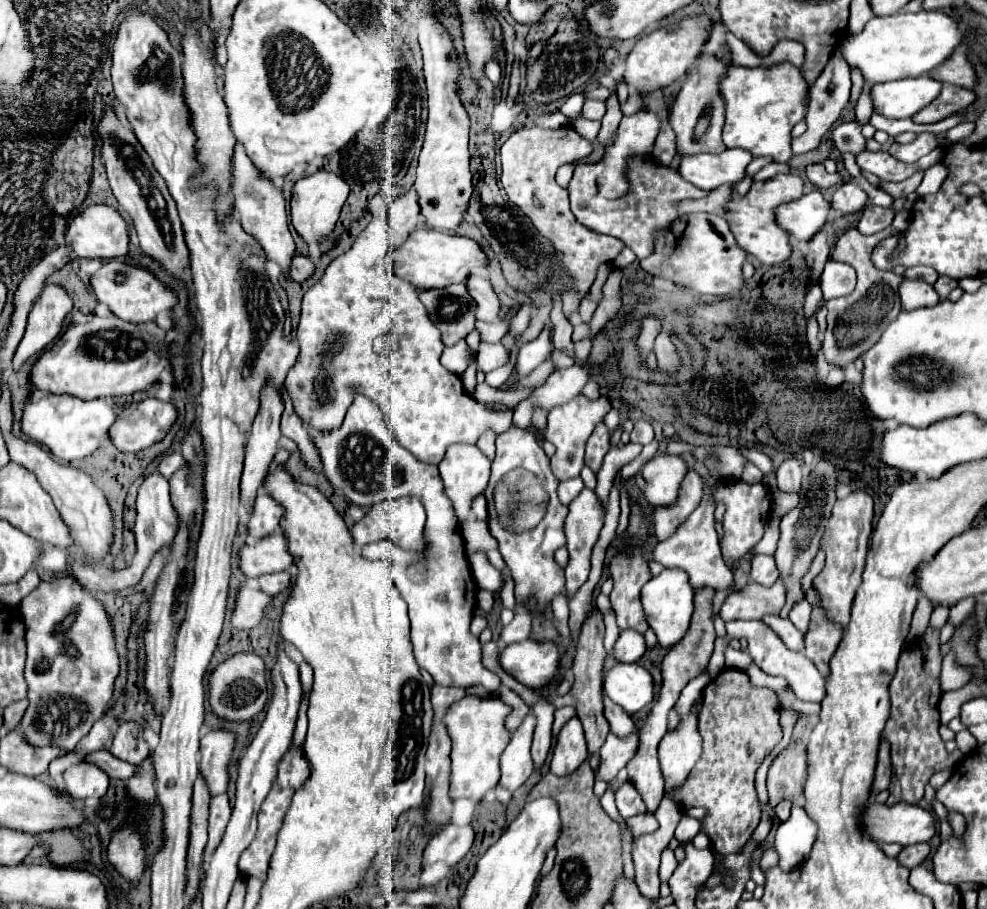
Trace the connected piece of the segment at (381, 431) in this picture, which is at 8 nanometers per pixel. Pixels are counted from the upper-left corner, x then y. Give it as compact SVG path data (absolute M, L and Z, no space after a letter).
M357 397L347 411L347 417L343 425L337 431L331 433L315 433L311 431L313 441L319 449L319 457L323 461L323 473L331 481L335 489L343 489L343 493L353 501L355 505L369 507L375 503L381 503L385 499L397 499L405 495L415 495L423 501L427 511L427 525L425 525L425 537L429 539L429 545L423 553L419 551L403 551L401 547L393 545L393 541L380 540L363 547L361 555L369 561L385 561L391 573L391 581L397 587L403 601L409 605L409 619L411 619L411 643L417 657L417 663L421 669L431 673L437 685L453 685L453 687L471 687L471 685L483 685L487 691L497 691L501 681L499 677L485 669L481 663L481 643L477 637L471 635L469 625L473 619L475 603L477 603L477 585L471 577L471 567L465 555L465 541L461 537L461 529L457 525L457 519L451 509L451 501L443 493L443 481L439 475L439 469L435 465L423 463L415 459L407 449L399 445L395 435L387 429L381 409L367 397Z

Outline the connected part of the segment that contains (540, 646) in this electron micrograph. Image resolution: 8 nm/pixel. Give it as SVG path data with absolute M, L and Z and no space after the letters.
M523 641L513 643L501 651L501 667L519 683L531 689L547 687L561 663L561 653L553 641Z

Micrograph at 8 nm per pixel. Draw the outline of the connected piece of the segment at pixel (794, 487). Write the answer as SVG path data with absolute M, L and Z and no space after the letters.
M785 459L777 469L777 483L781 491L799 491L801 489L801 461Z

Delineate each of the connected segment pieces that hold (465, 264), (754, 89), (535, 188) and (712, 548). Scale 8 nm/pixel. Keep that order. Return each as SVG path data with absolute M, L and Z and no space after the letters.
M427 227L415 229L403 243L403 247L395 251L395 273L419 289L431 289L431 287L441 289L453 283L465 283L475 267L479 269L487 265L489 259L475 239Z
M723 45L717 49L717 57L727 63L727 73L719 79L719 91L725 101L725 125L723 137L727 147L741 147L751 151L755 157L769 155L775 161L791 159L791 129L805 119L807 113L807 95L809 85L803 81L801 71L791 63L779 63L771 67L747 69L733 65L725 59L729 47Z
M569 125L557 129L523 127L515 131L499 149L503 167L501 183L507 191L507 197L533 221L535 229L543 237L551 239L555 249L563 255L563 263L575 281L575 285L567 291L567 295L563 295L563 313L567 319L571 319L575 315L575 309L579 307L581 299L579 293L587 293L589 287L593 285L599 263L613 261L623 249L623 241L611 235L595 233L585 225L581 225L569 209L567 189L561 189L555 183L555 173L563 163L571 163L579 157L591 155L591 151L593 151L591 143Z
M697 465L695 471L707 481L701 505L691 513L691 517L687 517L687 521L683 521L683 525L679 525L679 531L675 531L667 541L657 543L657 547L653 551L653 559L659 561L667 569L679 567L679 569L687 571L691 585L695 589L703 589L703 587L713 587L715 591L731 589L733 587L731 569L725 565L721 551L717 547L717 531L715 531L715 519L713 519L715 505L711 503L711 493L713 493L713 485L717 483L717 479L703 465Z

